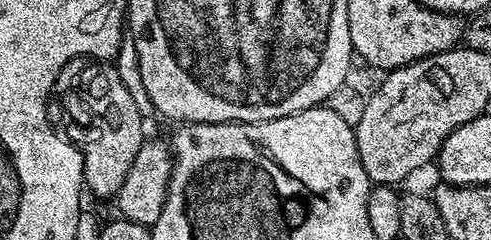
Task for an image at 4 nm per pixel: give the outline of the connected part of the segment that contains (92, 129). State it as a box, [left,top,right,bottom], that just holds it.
[56,57,143,199]

